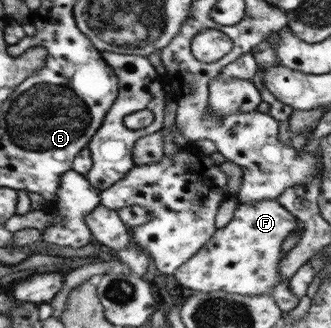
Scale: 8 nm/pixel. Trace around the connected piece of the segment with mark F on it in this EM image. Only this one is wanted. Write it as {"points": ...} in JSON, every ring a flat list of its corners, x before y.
{"points":[[257,201,257,203,239,204,234,211,231,222,222,229,216,229,211,240,197,252,189,261,186,261,172,275,173,285,178,291,183,292,225,292,239,296,261,296,269,294,275,298,277,306,282,312,291,311,297,307,298,299,289,289,289,279,284,280,280,274,284,253,281,250,283,241,295,230,295,217,277,201]]}

